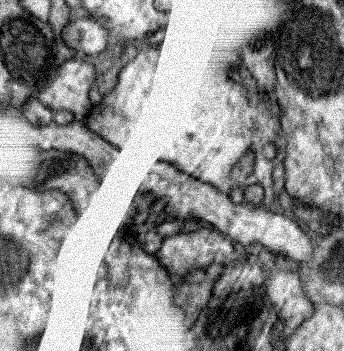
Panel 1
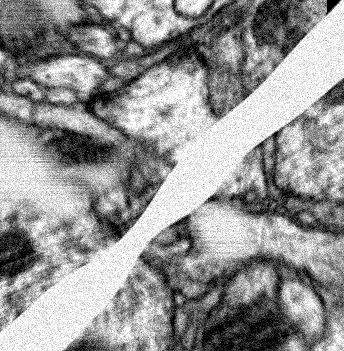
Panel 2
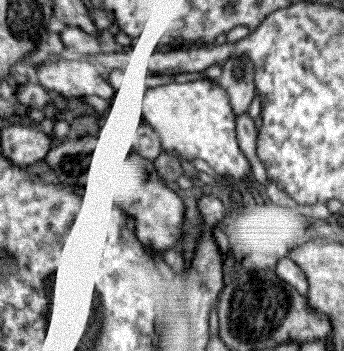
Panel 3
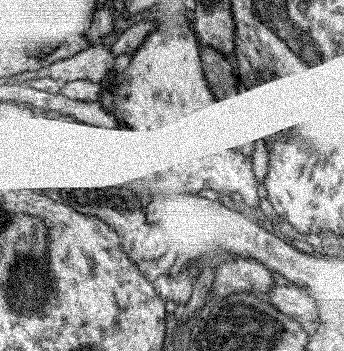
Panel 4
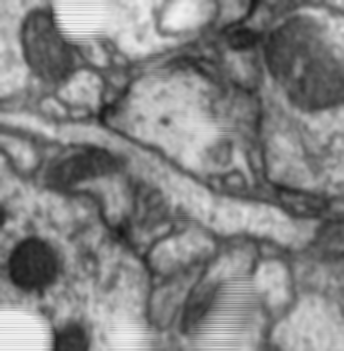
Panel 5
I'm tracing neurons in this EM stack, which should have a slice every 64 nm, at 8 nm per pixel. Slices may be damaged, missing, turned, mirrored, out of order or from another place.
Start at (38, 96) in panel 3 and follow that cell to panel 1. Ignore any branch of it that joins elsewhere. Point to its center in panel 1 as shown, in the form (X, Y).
(37, 116)

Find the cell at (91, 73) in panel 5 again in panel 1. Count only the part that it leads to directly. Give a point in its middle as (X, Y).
(69, 93)

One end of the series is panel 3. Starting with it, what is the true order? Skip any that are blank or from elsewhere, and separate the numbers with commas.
3, 4, 2, 5, 1

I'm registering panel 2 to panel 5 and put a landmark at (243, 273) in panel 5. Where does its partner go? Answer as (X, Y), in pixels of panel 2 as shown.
(267, 299)

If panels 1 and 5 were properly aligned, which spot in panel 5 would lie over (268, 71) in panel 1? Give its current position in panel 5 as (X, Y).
(254, 71)

